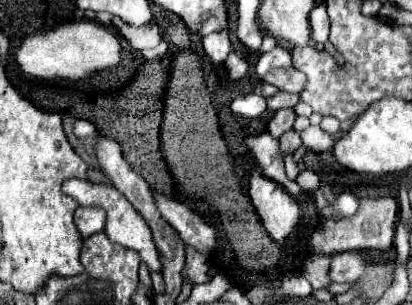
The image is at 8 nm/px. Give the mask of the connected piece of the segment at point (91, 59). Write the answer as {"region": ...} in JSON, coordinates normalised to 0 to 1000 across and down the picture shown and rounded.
{"region":[[[182,69],[163,82],[143,82],[114,108],[90,108],[70,115],[46,167],[41,167],[41,213],[66,252],[95,252],[95,259],[211,259],[240,226],[279,220],[294,207],[294,174],[299,174],[299,134],[294,121],[265,95],[250,89],[231,69]]]}

